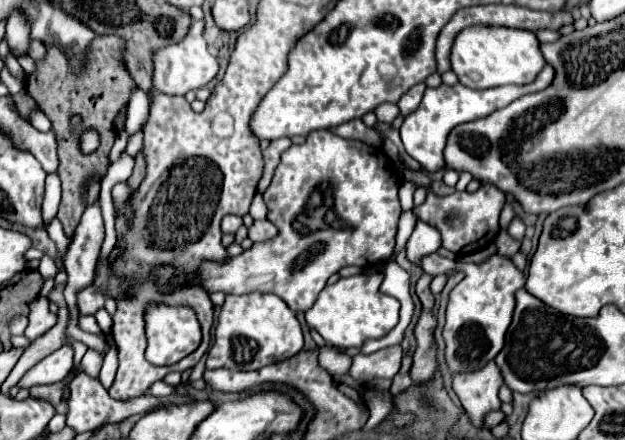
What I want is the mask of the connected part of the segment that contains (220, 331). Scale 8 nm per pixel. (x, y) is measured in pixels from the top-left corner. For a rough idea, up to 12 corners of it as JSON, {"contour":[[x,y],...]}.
{"contour":[[273,294],[227,296],[207,364],[257,370],[303,348]]}

